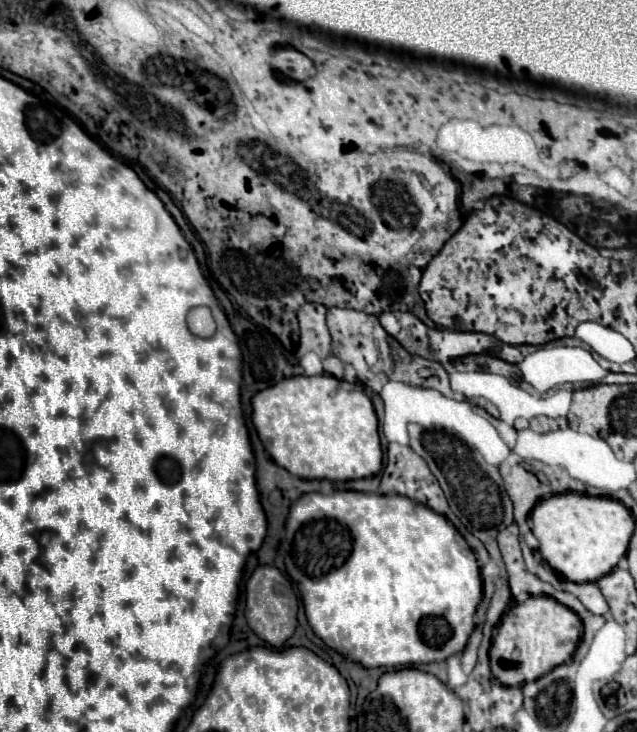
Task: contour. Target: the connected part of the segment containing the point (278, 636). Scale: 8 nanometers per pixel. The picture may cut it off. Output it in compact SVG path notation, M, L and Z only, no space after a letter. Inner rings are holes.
M257 566L247 582L247 606L245 618L251 630L267 644L279 648L283 646L297 628L297 596L291 582L275 566Z

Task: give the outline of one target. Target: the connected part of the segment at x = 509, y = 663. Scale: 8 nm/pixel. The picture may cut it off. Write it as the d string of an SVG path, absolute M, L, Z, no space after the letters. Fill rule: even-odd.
M531 596L527 602L511 606L503 614L489 650L493 676L503 686L521 686L523 682L541 678L547 670L573 658L581 628L579 616L549 596Z

